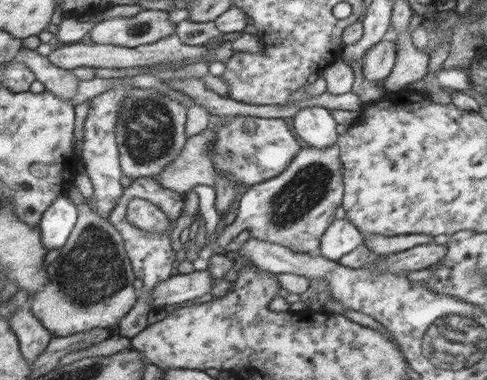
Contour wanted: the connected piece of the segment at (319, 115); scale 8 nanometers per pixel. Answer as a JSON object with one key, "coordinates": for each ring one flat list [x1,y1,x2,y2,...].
{"coordinates":[[309,106,289,120,293,133,302,145,329,148,338,143,337,123,329,109]]}

